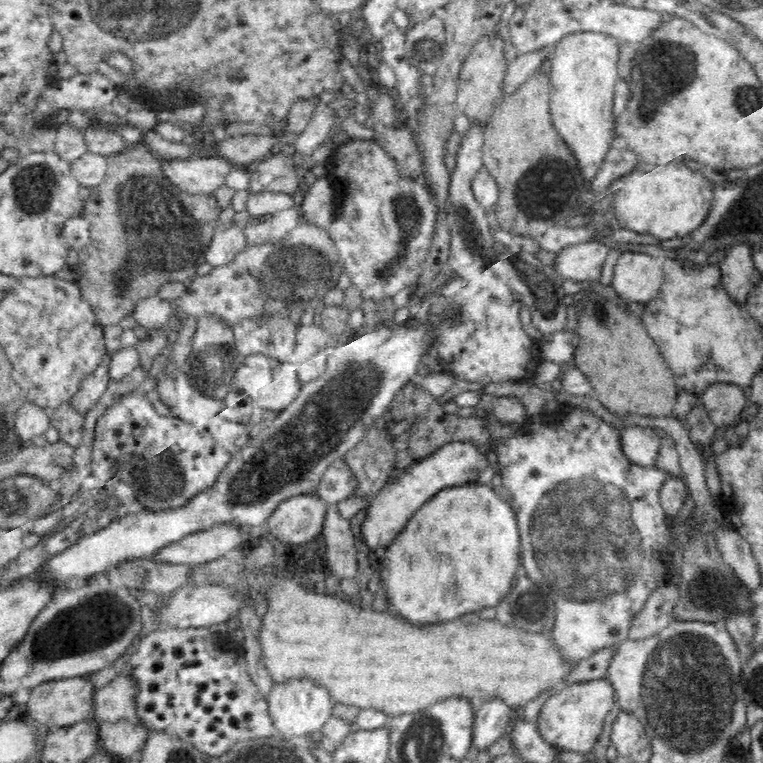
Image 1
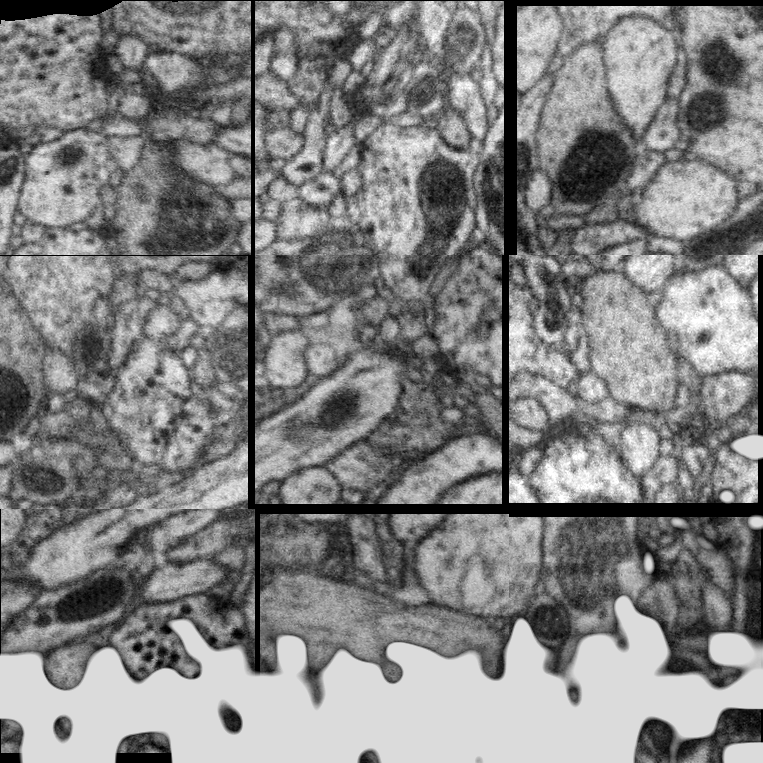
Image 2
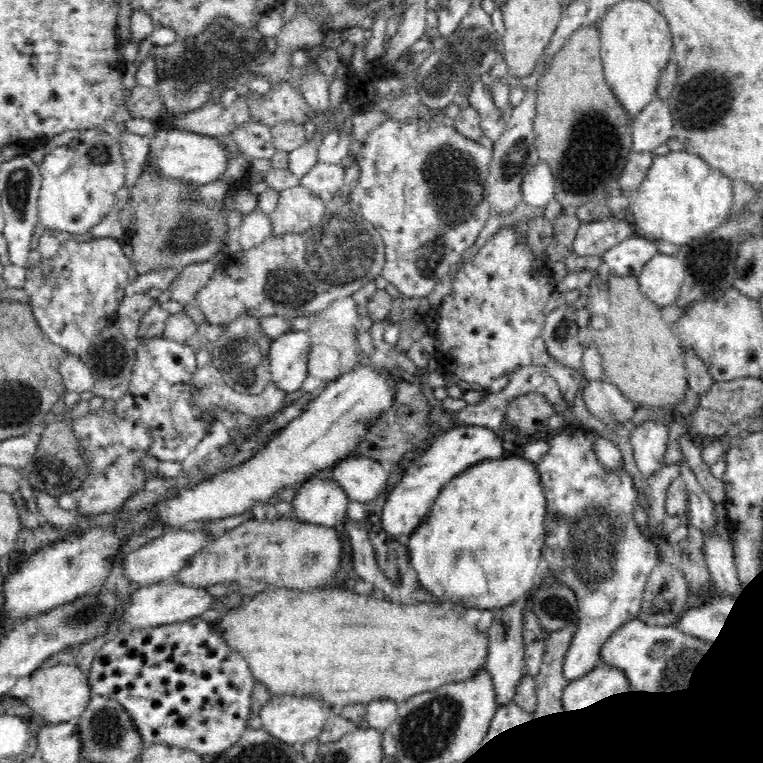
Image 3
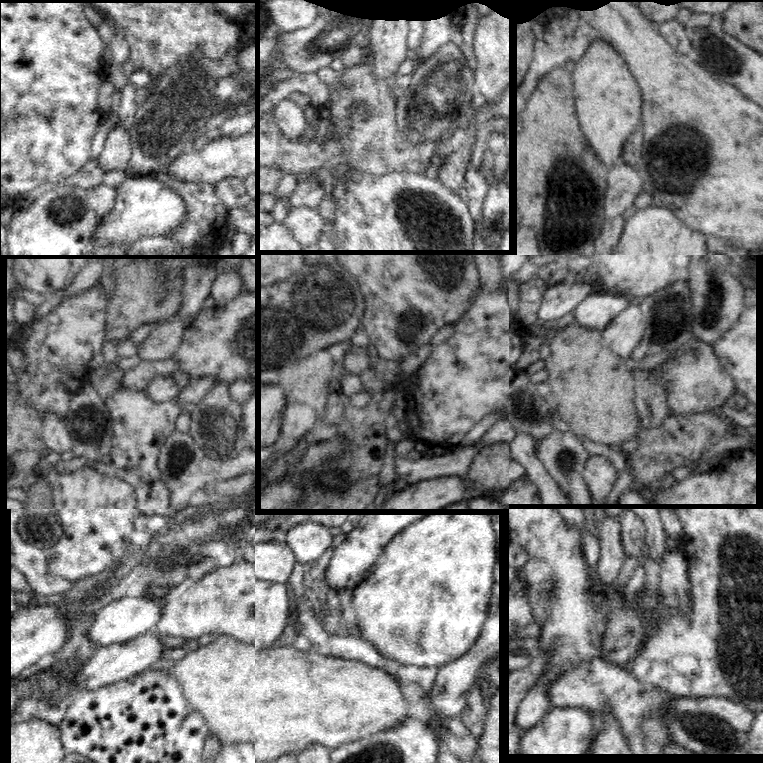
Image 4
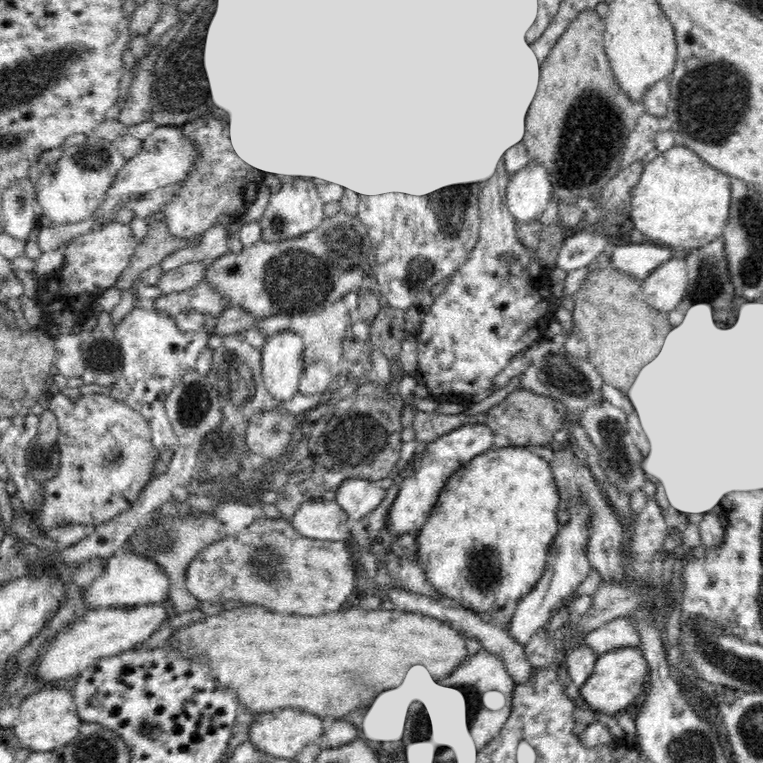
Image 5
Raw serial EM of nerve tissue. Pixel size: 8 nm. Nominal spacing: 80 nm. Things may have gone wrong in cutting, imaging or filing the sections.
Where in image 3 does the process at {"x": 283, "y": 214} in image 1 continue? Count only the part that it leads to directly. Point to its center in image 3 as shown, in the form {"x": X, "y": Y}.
{"x": 298, "y": 211}

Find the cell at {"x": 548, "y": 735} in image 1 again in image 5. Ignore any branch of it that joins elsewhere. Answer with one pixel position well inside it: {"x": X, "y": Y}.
{"x": 616, "y": 686}

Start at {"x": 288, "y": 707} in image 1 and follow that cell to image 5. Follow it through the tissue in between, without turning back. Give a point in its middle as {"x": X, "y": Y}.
{"x": 284, "y": 733}

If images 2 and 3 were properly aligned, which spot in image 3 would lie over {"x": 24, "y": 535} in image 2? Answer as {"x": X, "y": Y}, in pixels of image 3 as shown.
{"x": 21, "y": 543}

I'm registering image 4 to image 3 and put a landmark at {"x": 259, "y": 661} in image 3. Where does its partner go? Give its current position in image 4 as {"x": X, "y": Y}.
{"x": 219, "y": 704}

